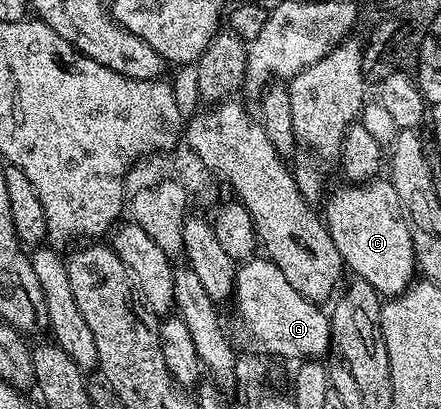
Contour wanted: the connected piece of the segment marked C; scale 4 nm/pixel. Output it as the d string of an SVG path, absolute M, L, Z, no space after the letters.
M376 179L366 183L347 183L344 189L336 191L327 205L325 220L331 233L333 243L337 243L337 251L341 255L344 266L351 269L356 278L367 281L384 298L390 299L399 293L404 293L408 285L417 277L415 263L415 248L411 238L411 225L403 212L401 199L397 199L397 191L391 186L390 180Z

